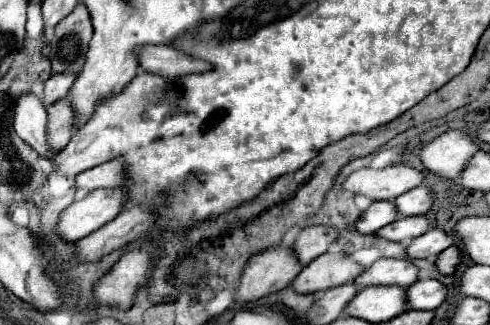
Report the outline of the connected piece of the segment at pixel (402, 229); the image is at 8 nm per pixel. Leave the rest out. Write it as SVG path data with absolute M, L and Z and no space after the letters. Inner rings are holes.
M405 216L405 218L397 218L395 222L391 222L391 226L385 226L377 234L381 238L393 240L393 242L409 244L419 234L425 234L429 230L429 226L431 224L429 224L429 220L425 216Z

